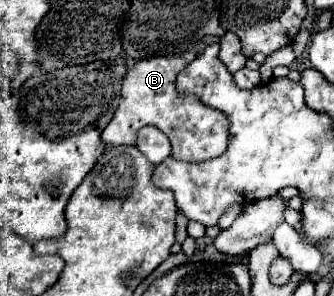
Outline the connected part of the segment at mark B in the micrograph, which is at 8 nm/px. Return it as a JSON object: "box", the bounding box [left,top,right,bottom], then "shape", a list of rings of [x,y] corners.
{"box":[102,51,228,163],"shape":[[[186,51],[180,55],[164,55],[138,61],[124,77],[120,105],[112,121],[102,131],[102,141],[106,145],[134,145],[140,127],[158,127],[172,143],[172,157],[188,163],[206,161],[218,157],[228,147],[228,119],[222,111],[202,105],[194,95],[180,95],[176,91],[178,73],[196,57],[198,53]]]}

